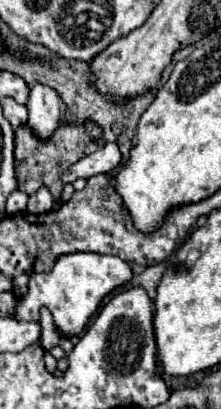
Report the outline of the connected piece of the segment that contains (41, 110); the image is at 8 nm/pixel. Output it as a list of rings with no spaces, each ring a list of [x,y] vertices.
[[[35,84],[31,88],[27,110],[29,110],[29,126],[35,130],[35,134],[39,138],[45,140],[59,126],[63,102],[61,102],[57,90],[53,90],[51,86]]]

